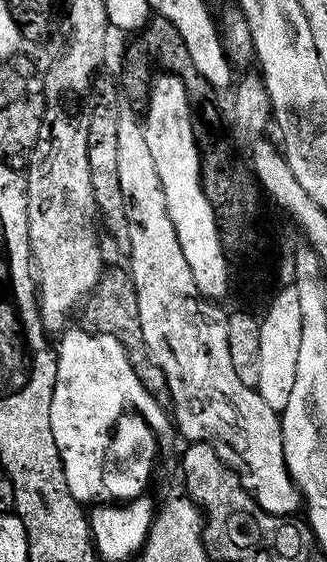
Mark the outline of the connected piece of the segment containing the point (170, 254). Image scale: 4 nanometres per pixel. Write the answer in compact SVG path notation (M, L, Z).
M127 105L120 106L119 120L117 121L117 174L121 180L121 193L127 199L127 241L126 246L131 247L131 264L129 270L131 280L137 289L137 313L141 313L141 333L145 333L145 345L149 345L149 353L151 359L157 361L157 365L165 373L165 381L169 385L169 393L171 394L171 407L173 408L173 423L179 431L184 435L184 440L193 443L207 443L217 453L217 457L221 457L221 461L225 461L225 465L229 465L229 469L233 473L237 473L237 477L241 481L241 485L251 494L257 501L257 505L261 505L261 509L265 509L274 515L284 517L294 516L295 510L300 510L301 496L298 489L295 488L295 482L291 480L289 469L285 465L285 453L283 452L283 434L281 433L280 412L269 409L269 405L265 405L265 401L259 395L258 390L249 385L243 384L241 377L237 377L237 372L233 370L233 361L229 357L229 333L227 332L228 312L219 308L218 302L206 299L204 295L199 294L197 289L197 281L193 281L193 273L189 273L189 265L185 261L185 253L181 253L181 241L177 241L177 229L173 229L173 221L169 221L169 209L165 205L165 191L161 189L161 177L157 177L157 165L153 165L153 156L149 153L149 144L146 143L143 136L143 124L140 116L134 115L127 108Z

